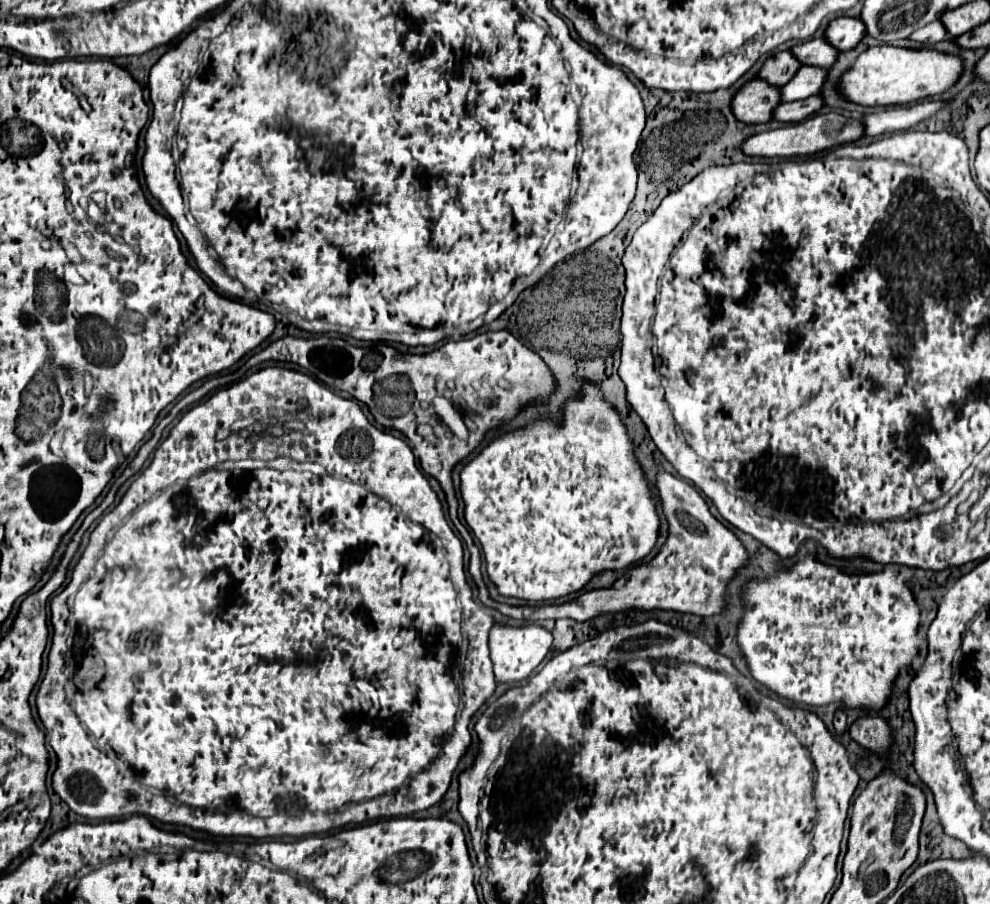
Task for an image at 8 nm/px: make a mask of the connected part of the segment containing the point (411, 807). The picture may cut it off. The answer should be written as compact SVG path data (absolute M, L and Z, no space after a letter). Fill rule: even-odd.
M281 366L263 368L217 390L207 402L193 406L177 422L167 440L155 450L151 464L91 532L71 582L61 594L51 598L53 642L35 704L47 732L47 742L57 756L53 790L73 812L85 818L111 820L145 814L161 822L185 824L215 836L302 838L347 824L365 824L427 810L447 792L461 758L471 746L469 722L493 696L497 686L489 658L491 626L487 626L487 618L495 622L489 608L473 600L473 590L464 572L463 544L445 522L441 502L427 478L415 466L411 448L403 440L369 424L357 402L333 394L315 378ZM273 414L289 414L303 420L303 448L317 448L317 454L315 450L305 450L303 460L313 460L317 456L315 460L329 470L327 476L295 470L277 472L273 468L241 474L215 468L209 470L209 466L225 462L229 454L233 454L229 442L225 442L225 438L233 438L233 422L249 416L269 418ZM295 532L311 534L311 538L301 540L307 542L305 548L301 546L301 554L297 552L299 546L291 544L299 542L293 536ZM87 562L95 562L93 568L87 568ZM461 632L467 636L468 646L462 674L457 676L457 654L453 654L453 650L457 650L457 642L461 642ZM405 780L409 782L407 788L399 788ZM221 814L233 814L233 820L223 820L219 818Z

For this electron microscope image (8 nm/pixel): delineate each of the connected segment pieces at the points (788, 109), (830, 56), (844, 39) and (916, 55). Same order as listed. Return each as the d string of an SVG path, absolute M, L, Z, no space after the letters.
M819 94L811 96L811 98L805 98L805 100L797 100L797 102L785 102L785 104L775 108L773 120L801 122L801 120L807 120L811 114L819 112L823 106L825 106L825 102L823 102L823 98Z
M813 38L809 42L803 42L793 48L793 54L801 64L811 64L811 66L821 66L821 68L831 68L837 62L839 52L829 46L825 38Z
M841 16L835 18L825 32L825 38L841 52L845 50L853 50L865 36L865 24L861 22L861 18L849 18L849 16Z
M873 46L857 58L849 72L843 74L839 90L847 100L861 106L899 106L947 92L961 78L963 70L965 62L957 54L929 48L913 50L899 46Z

